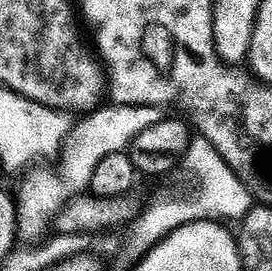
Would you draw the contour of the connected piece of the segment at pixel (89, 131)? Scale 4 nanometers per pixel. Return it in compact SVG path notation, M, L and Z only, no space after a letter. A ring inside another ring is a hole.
M105 105L81 117L73 125L60 147L60 174L55 174L50 167L41 170L32 168L24 175L24 183L20 186L20 198L16 202L16 220L18 238L24 244L36 244L47 239L48 229L57 225L60 214L69 206L73 199L81 197L88 190L90 176L94 176L94 168L98 168L102 156L125 153L146 128L158 124L162 117L161 111L155 106L118 106Z

